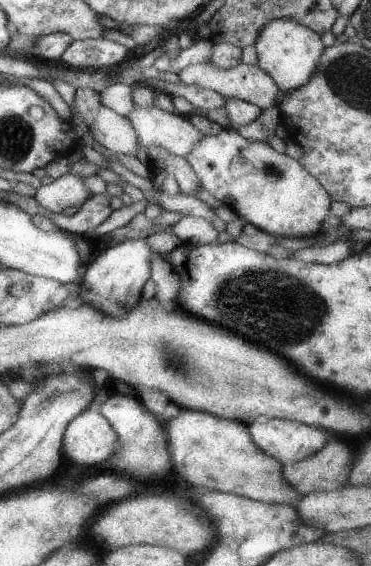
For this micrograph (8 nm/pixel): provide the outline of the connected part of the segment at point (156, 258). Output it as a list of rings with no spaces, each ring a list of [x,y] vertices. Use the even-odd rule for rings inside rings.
[[[153,253],[149,256],[149,268],[151,268],[150,278],[156,289],[154,298],[161,302],[161,306],[167,312],[178,308],[179,278],[172,267],[159,254]]]

